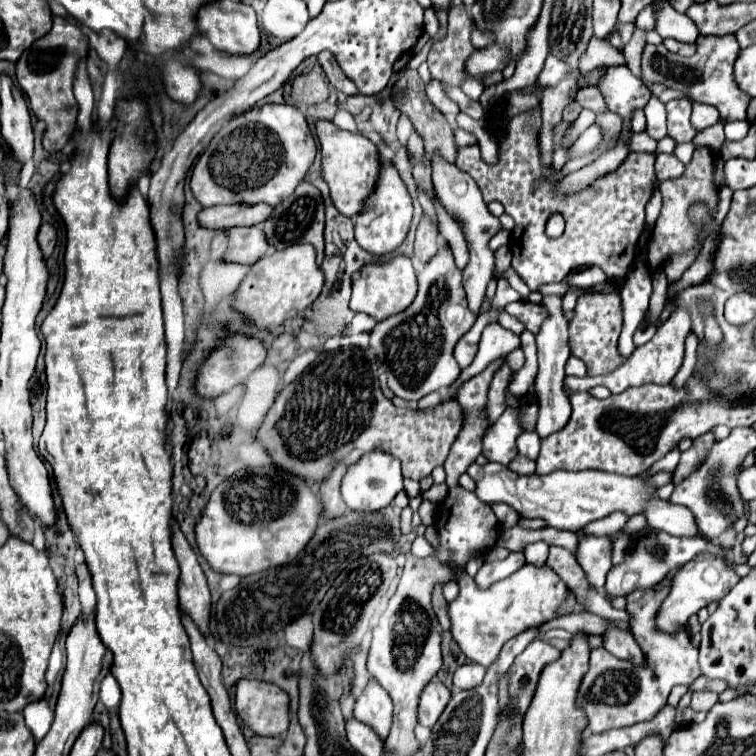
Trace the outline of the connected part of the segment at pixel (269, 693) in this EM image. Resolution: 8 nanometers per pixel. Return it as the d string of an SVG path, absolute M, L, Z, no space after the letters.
M241 680L235 698L237 716L261 736L281 736L289 728L289 696L261 680Z

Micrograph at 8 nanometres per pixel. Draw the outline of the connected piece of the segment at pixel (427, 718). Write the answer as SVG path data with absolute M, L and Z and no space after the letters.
M433 678L425 686L425 690L421 694L421 702L419 702L419 724L433 728L433 724L439 720L441 712L449 704L449 700L451 700L449 688L439 678Z

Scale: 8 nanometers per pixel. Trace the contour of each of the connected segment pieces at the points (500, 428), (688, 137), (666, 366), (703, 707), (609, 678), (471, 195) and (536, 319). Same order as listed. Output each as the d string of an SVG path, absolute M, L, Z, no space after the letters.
M505 408L499 420L493 422L483 436L483 456L489 462L509 466L509 462L517 456L515 440L521 432L525 432L521 428L521 412L517 412L517 408Z
M671 100L665 104L667 108L667 134L675 142L691 142L697 134L689 122L691 118L691 102L689 100Z
M673 312L671 318L657 328L657 334L643 346L635 348L635 352L631 354L631 358L627 358L619 368L615 368L611 374L605 376L583 376L583 378L575 378L575 376L565 376L565 384L563 390L567 396L571 396L573 392L585 392L593 386L605 386L611 390L611 394L621 394L627 388L633 386L641 386L641 384L669 384L673 380L673 376L677 374L677 370L683 364L683 352L685 352L685 338L689 334L691 328L691 320L685 314Z
M695 692L691 700L691 708L697 712L709 712L717 700L719 700L717 692Z
M671 582L665 584L661 592L653 592L653 588L645 588L625 596L627 600L625 612L629 614L631 632L645 656L645 662L641 666L629 660L619 660L611 656L607 650L599 650L599 648L591 650L591 668L581 682L577 702L587 712L589 718L587 730L591 730L593 734L651 720L667 704L667 696L673 686L677 684L689 686L693 684L693 680L701 676L699 662L697 662L699 650L693 648L687 628L681 626L677 628L675 634L663 634L657 628L657 612L661 602L669 594L669 590L671 590Z
M431 156L431 160L433 160L433 184L435 184L437 198L447 210L447 214L461 226L461 232L469 246L469 262L463 268L463 288L465 288L469 309L478 315L493 274L493 252L489 250L489 240L501 230L501 222L487 210L487 204L483 202L481 192L473 178L469 178L455 164L449 164L439 156Z
M527 300L512 302L505 308L507 313L517 318L525 326L525 329L533 334L539 332L539 328L549 315L541 304L532 304Z

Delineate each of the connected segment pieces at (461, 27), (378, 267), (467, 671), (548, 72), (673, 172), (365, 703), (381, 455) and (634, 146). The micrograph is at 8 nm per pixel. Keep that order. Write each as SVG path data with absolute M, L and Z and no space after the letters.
M453 6L449 12L449 30L443 40L435 40L427 58L435 80L459 86L463 82L463 64L473 52L471 16L465 6Z
M399 254L393 256L389 262L367 264L365 268L359 270L359 274L353 278L353 296L349 308L353 312L365 312L379 322L391 314L403 312L413 302L415 294L417 294L417 276L411 258Z
M463 664L453 674L453 686L455 690L471 690L481 684L483 676L485 668L481 668L479 664Z
M549 56L547 62L545 62L545 68L543 72L539 74L539 80L537 80L537 86L555 86L563 76L567 74L567 66L557 60L555 56Z
M657 154L655 162L655 172L661 182L665 180L675 180L685 172L685 166L675 158L675 154Z
M369 682L357 698L355 718L369 724L381 738L387 738L393 720L393 704L389 694L377 682Z
M379 448L361 456L361 460L357 460L357 464L351 464L347 474L343 476L343 484L341 484L341 494L343 494L345 504L351 510L361 510L361 512L375 512L375 510L389 506L389 502L401 490L403 490L401 462L395 460L395 456L389 456L389 452L381 452Z
M631 132L629 139L629 148L636 152L650 152L656 153L658 141L650 138L646 132L634 133Z

